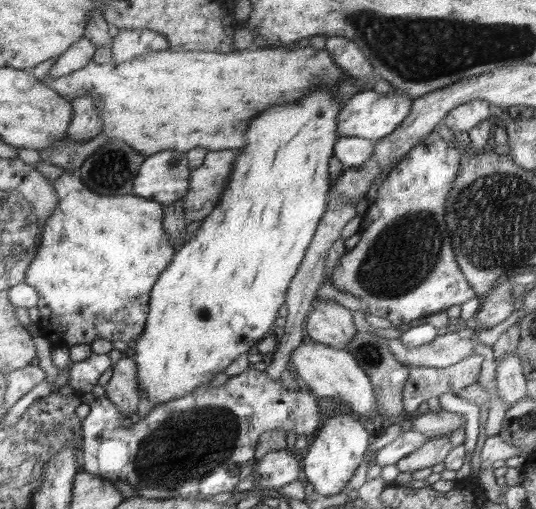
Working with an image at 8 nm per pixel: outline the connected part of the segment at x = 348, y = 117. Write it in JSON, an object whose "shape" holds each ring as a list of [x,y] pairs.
{"shape":[[[399,89],[389,91],[387,95],[380,95],[373,90],[359,91],[344,102],[338,117],[338,138],[364,137],[369,141],[379,141],[392,135],[396,129],[404,124],[405,119],[413,109],[412,97]]]}

